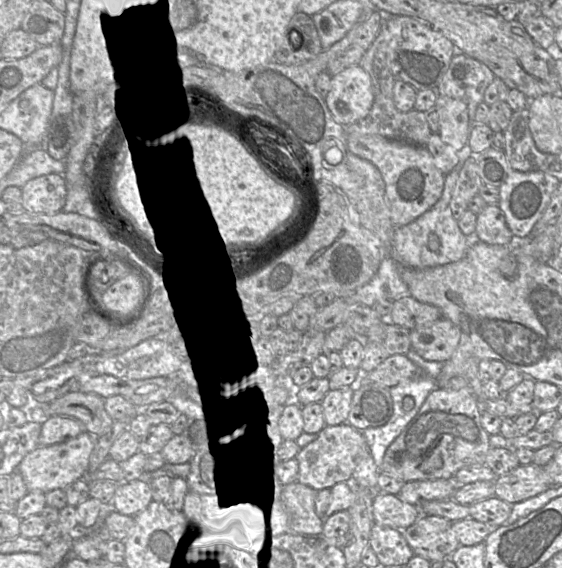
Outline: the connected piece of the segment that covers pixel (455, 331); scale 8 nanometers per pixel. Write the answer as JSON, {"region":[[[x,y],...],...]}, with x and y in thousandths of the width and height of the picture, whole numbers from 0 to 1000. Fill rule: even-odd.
{"region":[[[792,560],[731,583],[733,616],[758,636],[795,637],[817,602],[817,577]]]}

